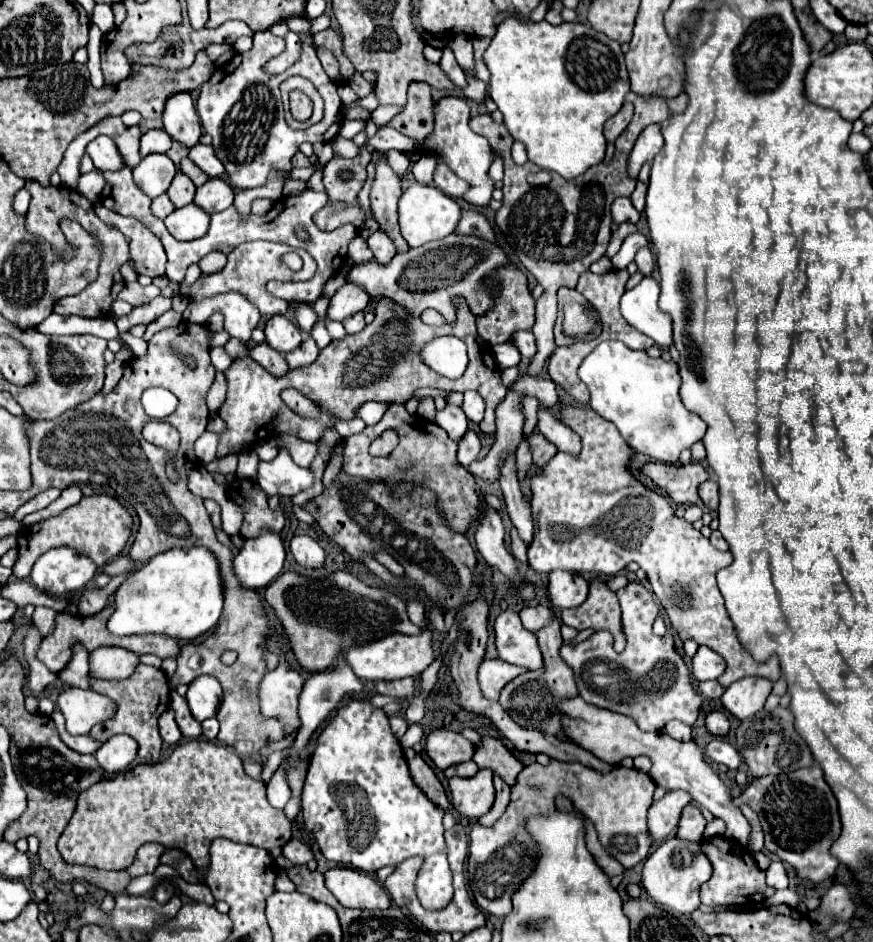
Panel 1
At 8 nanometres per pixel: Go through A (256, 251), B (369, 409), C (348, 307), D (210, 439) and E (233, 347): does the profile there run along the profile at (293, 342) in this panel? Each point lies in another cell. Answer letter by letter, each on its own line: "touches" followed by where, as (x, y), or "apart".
A: touches (276, 315)
B: apart
C: apart
D: apart
E: apart

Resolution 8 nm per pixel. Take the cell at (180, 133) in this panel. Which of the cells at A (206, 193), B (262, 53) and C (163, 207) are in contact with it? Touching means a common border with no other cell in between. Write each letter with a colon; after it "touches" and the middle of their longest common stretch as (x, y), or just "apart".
A: apart
B: touches (199, 117)
C: apart

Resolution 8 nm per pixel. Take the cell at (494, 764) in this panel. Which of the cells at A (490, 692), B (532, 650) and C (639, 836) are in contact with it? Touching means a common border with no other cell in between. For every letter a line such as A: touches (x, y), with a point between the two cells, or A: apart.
A: apart
B: apart
C: touches (516, 777)

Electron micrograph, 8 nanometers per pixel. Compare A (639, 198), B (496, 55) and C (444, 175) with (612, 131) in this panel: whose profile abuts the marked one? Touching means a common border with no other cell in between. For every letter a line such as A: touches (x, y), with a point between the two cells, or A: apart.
A: apart
B: touches (611, 117)
C: apart

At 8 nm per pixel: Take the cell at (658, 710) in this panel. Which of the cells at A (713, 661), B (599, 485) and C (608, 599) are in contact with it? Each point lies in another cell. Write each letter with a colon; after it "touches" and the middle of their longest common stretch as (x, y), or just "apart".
A: touches (690, 672)
B: touches (653, 592)
C: touches (620, 611)

